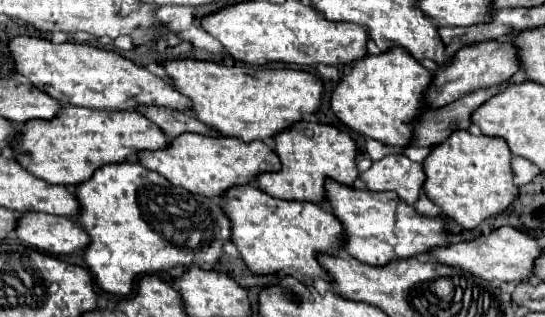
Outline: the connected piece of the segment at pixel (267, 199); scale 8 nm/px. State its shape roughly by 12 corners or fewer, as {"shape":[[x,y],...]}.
{"shape":[[251,183],[219,195],[253,273],[329,281],[341,249],[329,209]]}

